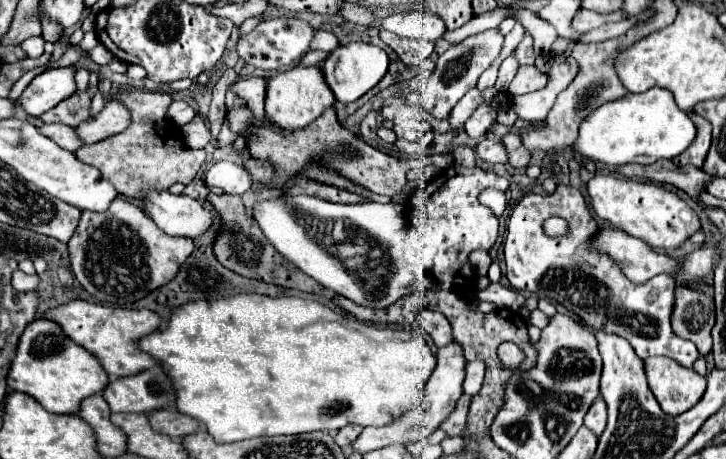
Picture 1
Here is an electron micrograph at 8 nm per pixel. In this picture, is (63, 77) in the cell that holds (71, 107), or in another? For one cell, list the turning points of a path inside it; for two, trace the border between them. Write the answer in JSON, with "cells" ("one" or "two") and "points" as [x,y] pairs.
{"cells":"two","points":[[40,117],[44,112],[49,112],[58,104],[61,104],[62,100],[73,96],[77,90]]}

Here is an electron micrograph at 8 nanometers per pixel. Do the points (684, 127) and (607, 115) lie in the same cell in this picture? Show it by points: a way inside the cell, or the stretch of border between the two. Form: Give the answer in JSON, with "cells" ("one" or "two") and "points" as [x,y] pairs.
{"cells":"one","points":[[607,118]]}

